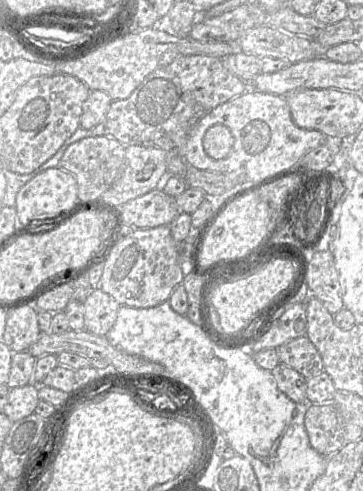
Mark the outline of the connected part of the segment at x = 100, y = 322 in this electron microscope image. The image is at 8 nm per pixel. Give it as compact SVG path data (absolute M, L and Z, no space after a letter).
M100 287L93 290L83 301L85 329L106 335L116 321L120 304Z

